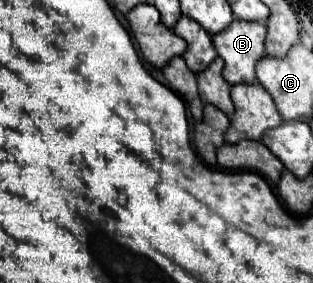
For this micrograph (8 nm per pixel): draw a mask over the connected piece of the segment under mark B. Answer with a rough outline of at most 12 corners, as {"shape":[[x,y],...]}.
{"shape":[[233,20],[211,36],[223,76],[253,84],[263,24]]}

